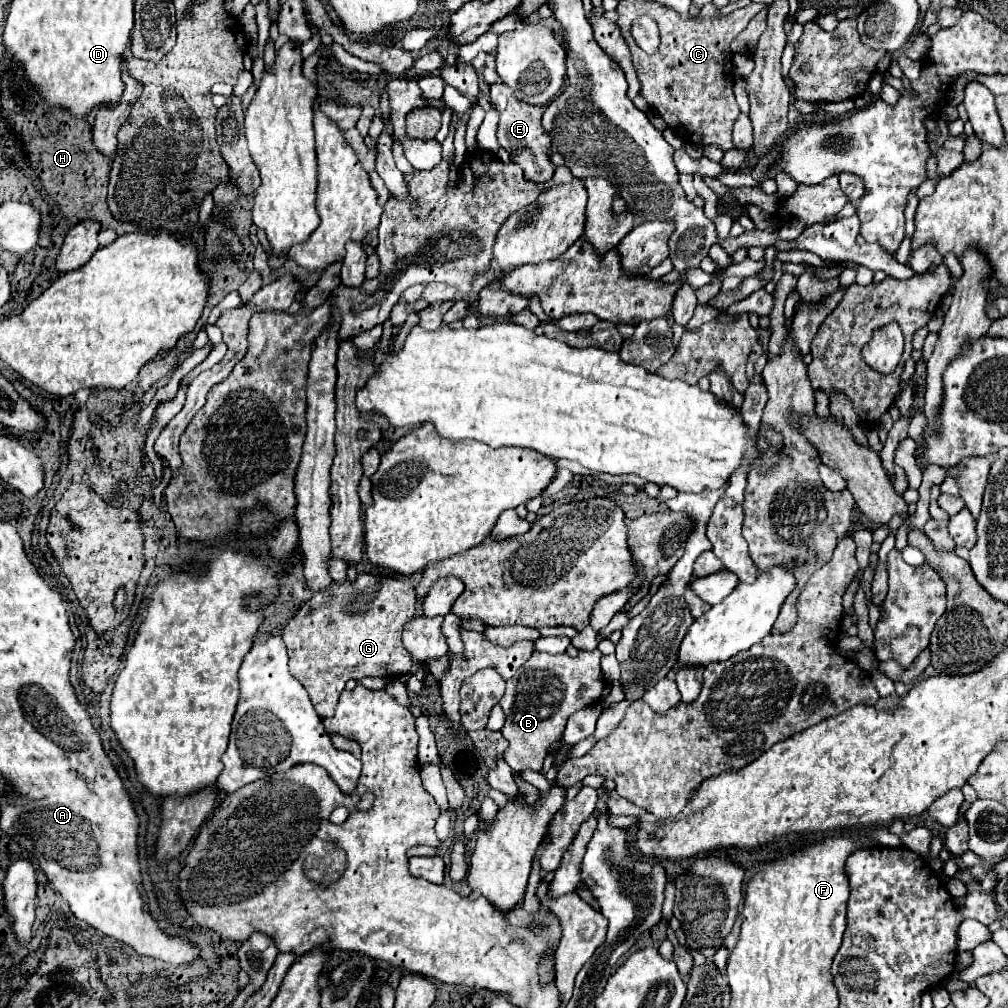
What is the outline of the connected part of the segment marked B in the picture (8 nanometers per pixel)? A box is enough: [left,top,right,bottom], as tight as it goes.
[499,650,605,772]

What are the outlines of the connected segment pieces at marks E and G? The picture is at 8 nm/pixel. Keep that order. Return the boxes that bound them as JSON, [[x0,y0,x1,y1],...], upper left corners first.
[[489,84,555,184],[283,574,417,718]]

